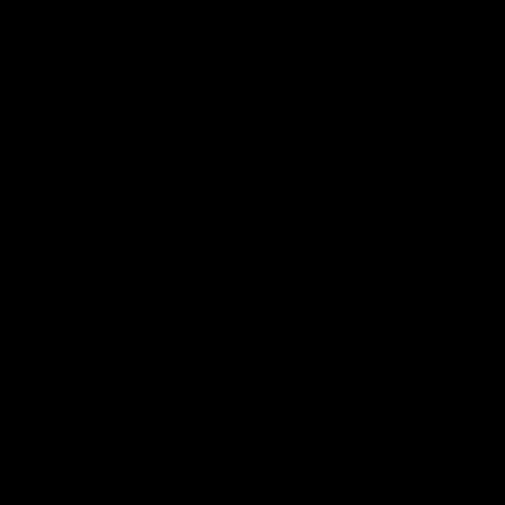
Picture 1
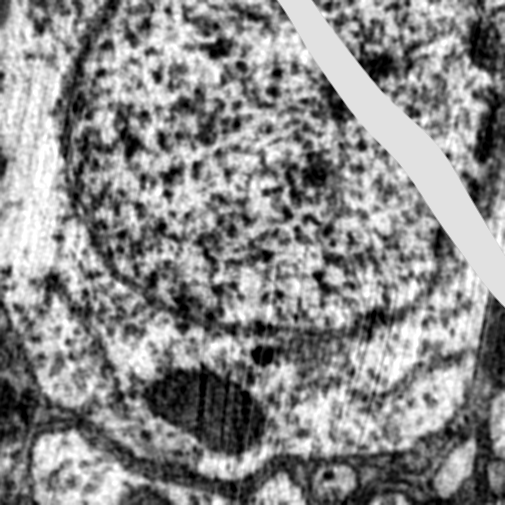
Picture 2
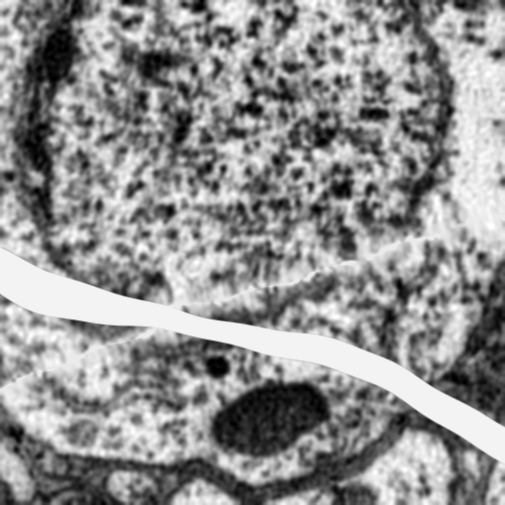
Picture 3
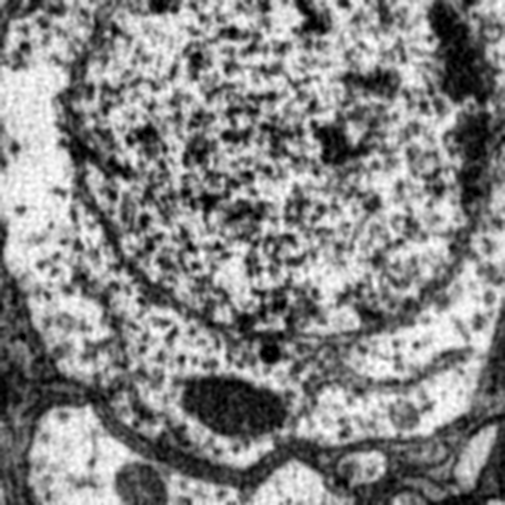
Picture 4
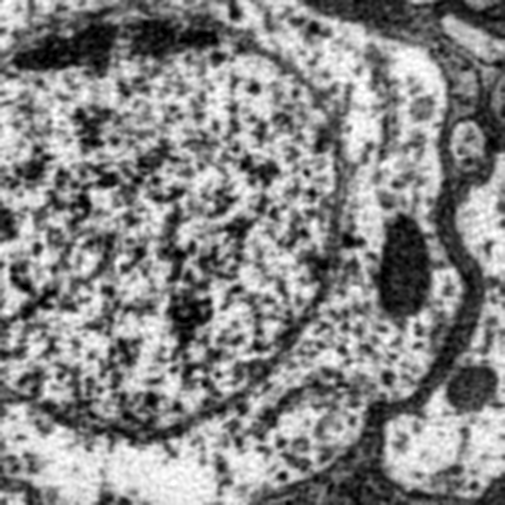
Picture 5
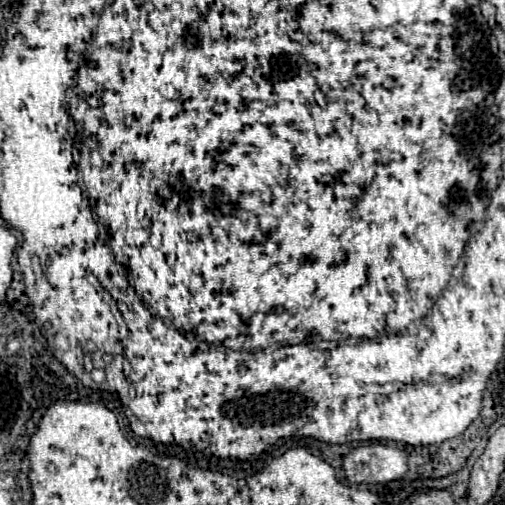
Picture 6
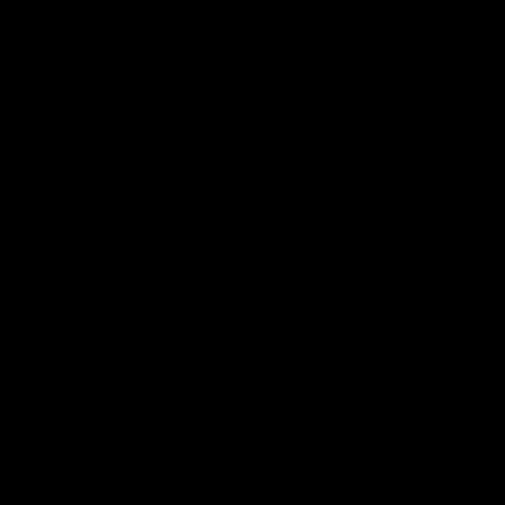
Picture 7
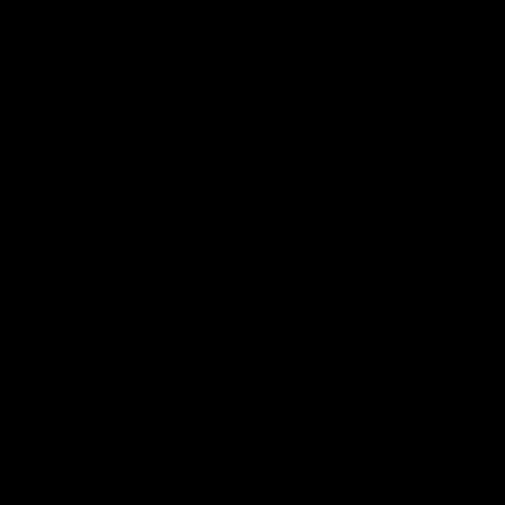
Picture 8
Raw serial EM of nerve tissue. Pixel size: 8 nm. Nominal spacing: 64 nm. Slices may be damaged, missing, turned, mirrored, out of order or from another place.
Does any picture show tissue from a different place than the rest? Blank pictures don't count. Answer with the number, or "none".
none

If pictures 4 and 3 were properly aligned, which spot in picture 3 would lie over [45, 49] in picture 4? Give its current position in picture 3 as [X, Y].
[474, 43]

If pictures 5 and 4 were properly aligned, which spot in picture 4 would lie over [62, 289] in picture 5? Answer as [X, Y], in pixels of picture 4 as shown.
[206, 64]

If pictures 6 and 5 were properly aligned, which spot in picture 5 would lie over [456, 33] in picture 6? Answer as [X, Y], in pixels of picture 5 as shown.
[43, 68]

